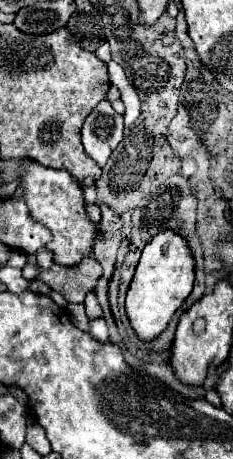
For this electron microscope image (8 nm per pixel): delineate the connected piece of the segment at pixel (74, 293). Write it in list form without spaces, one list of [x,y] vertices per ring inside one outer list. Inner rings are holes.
[[[89,256],[81,268],[65,268],[53,264],[51,270],[43,270],[39,274],[39,280],[43,280],[51,290],[61,292],[67,302],[83,304],[85,294],[93,292],[97,286],[97,280],[103,276],[101,264]]]

